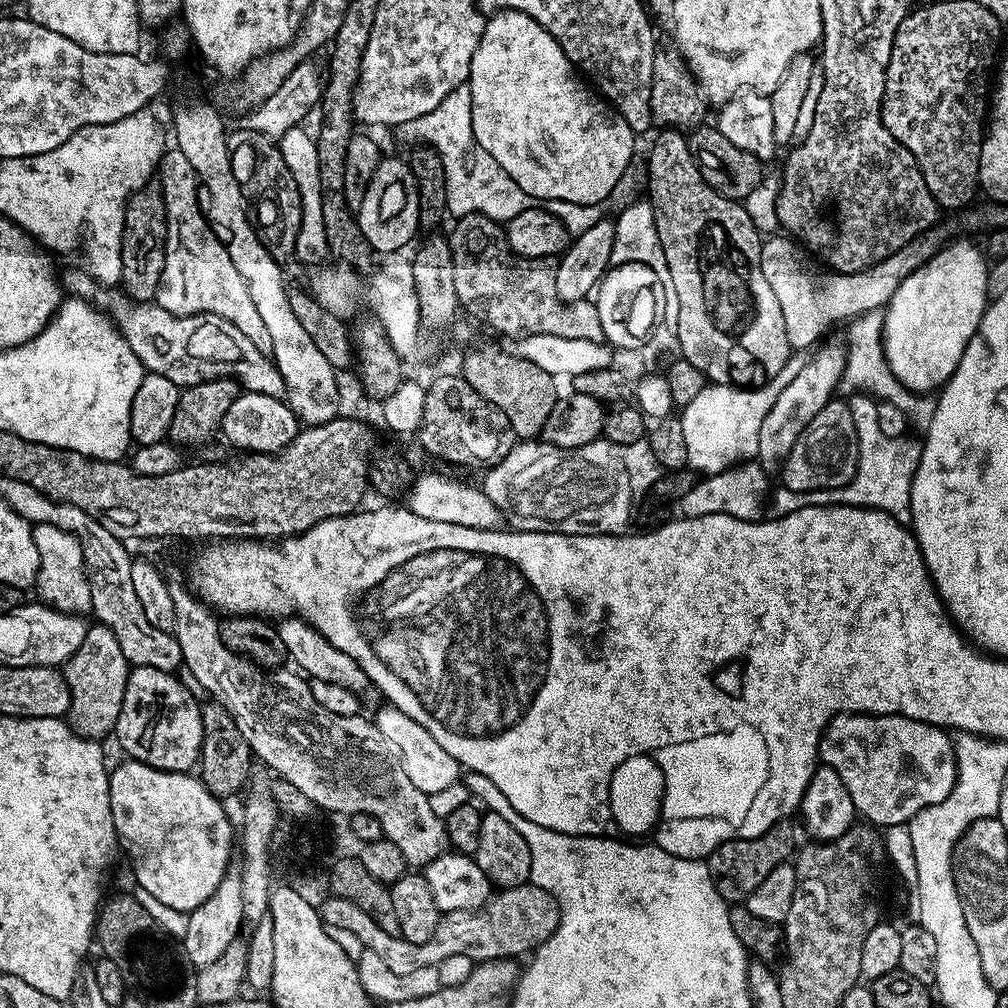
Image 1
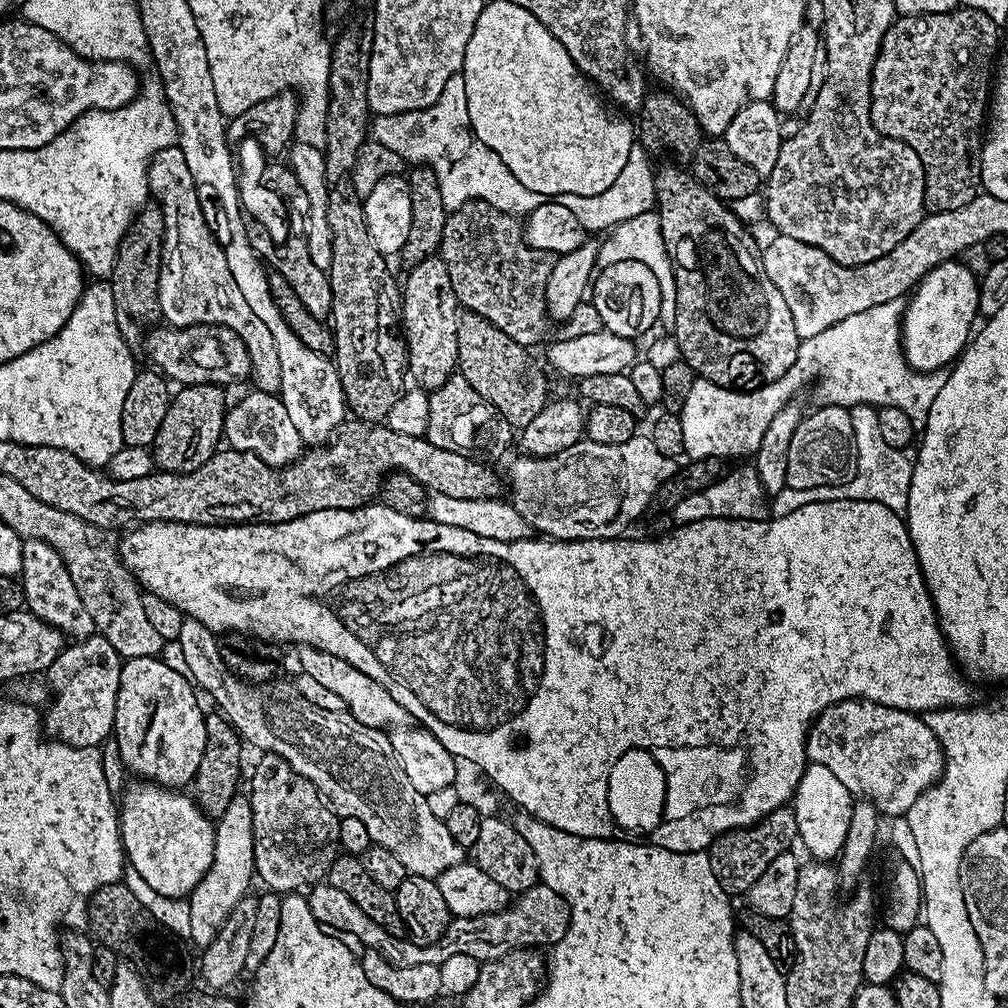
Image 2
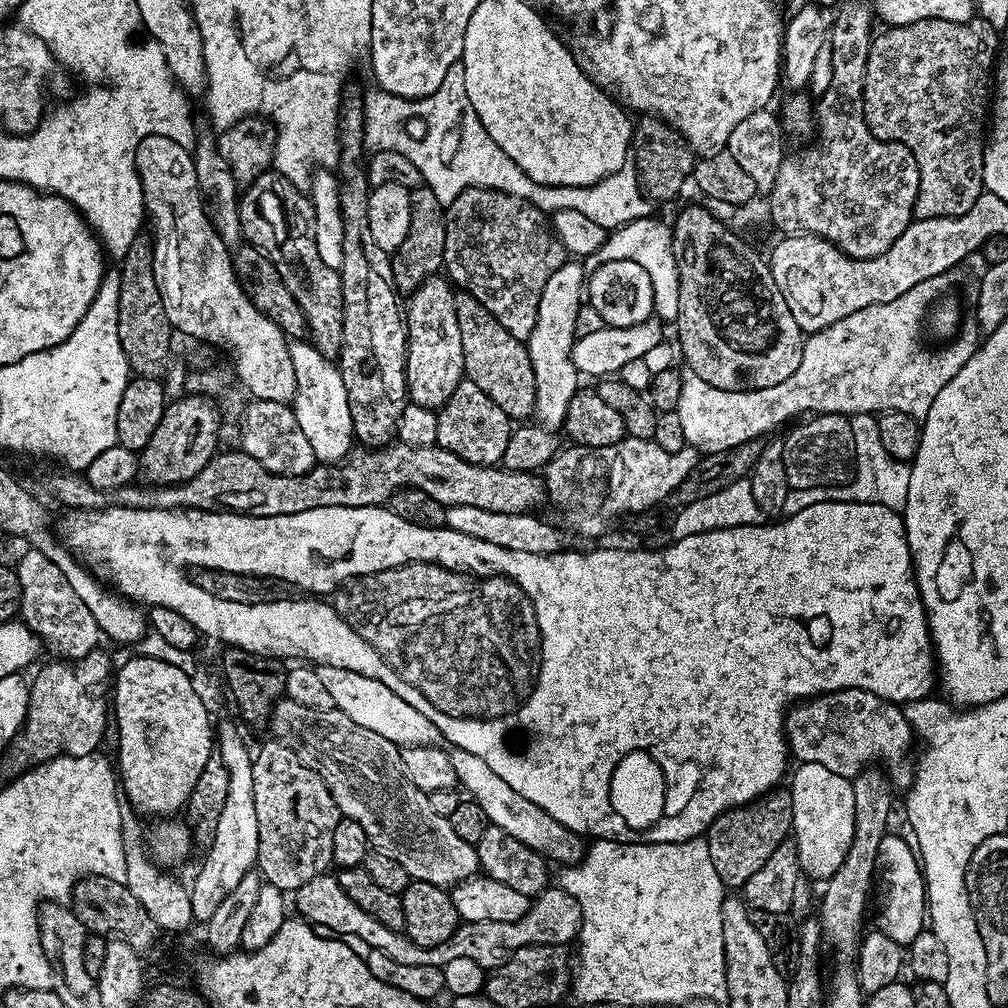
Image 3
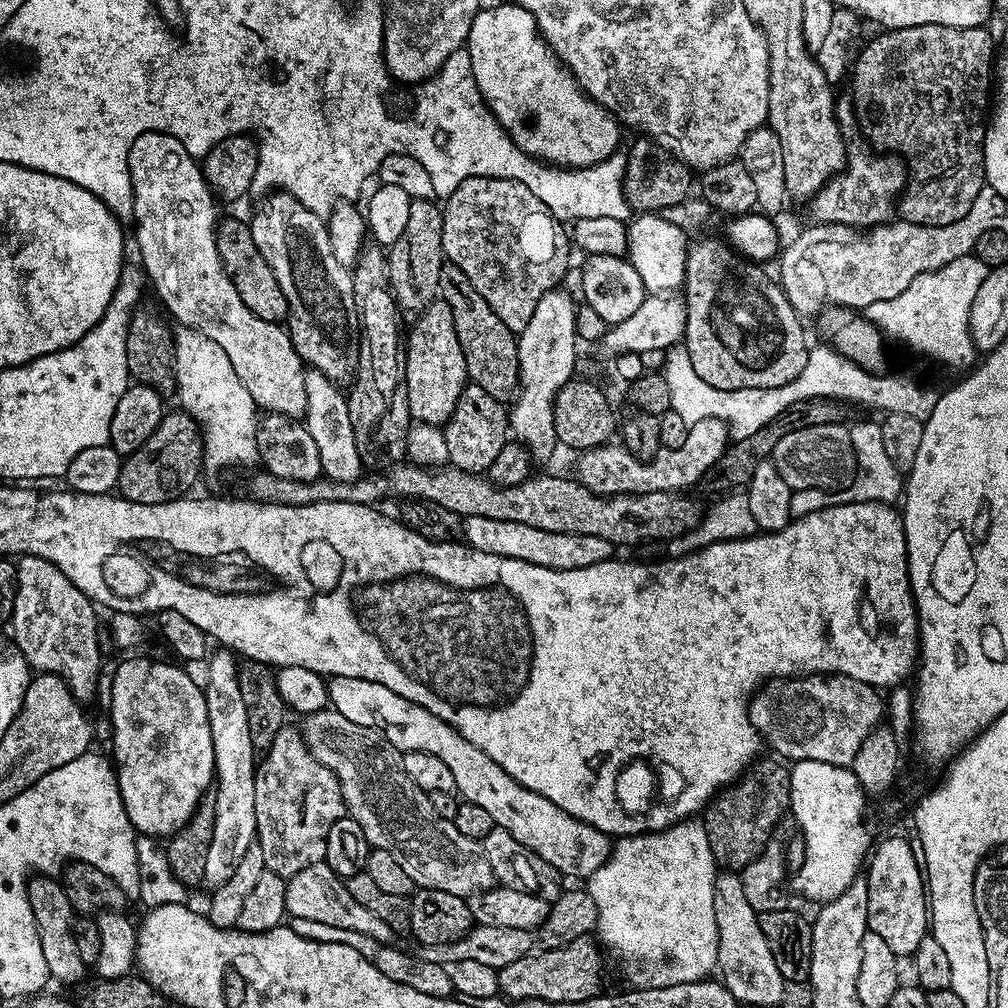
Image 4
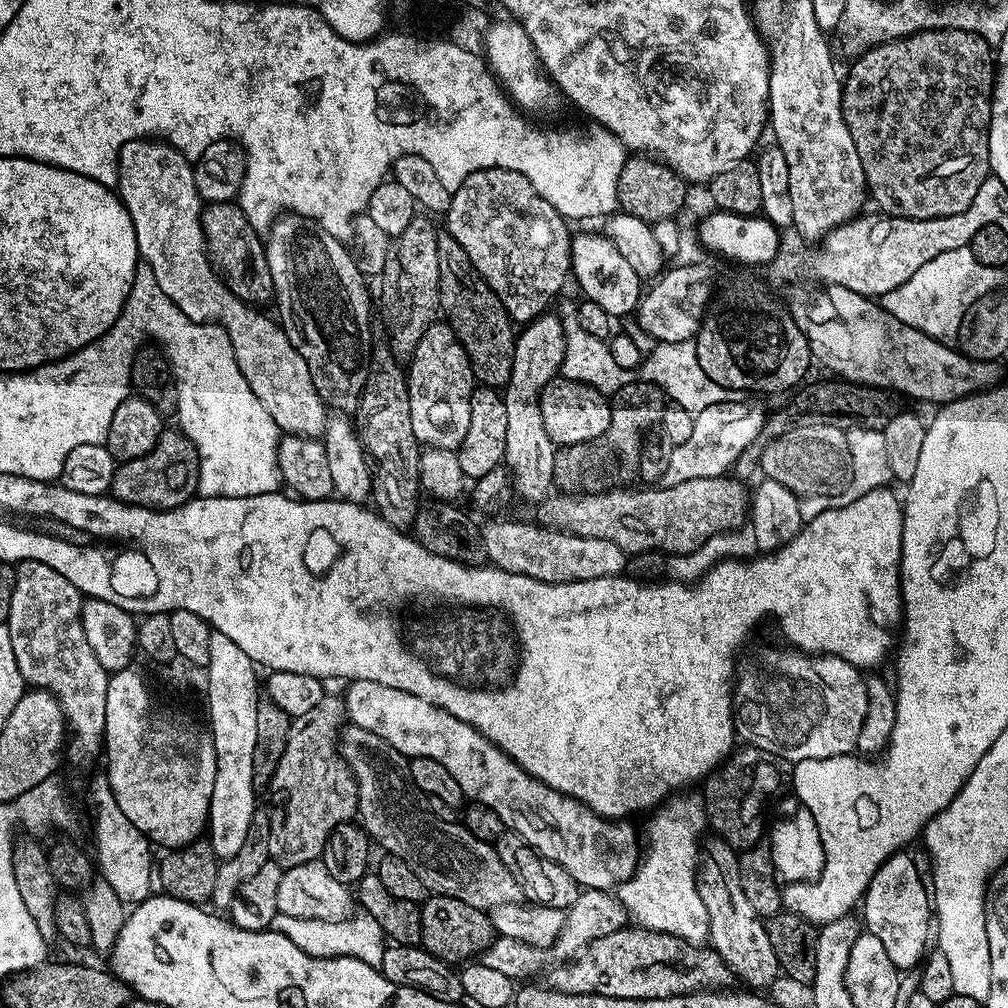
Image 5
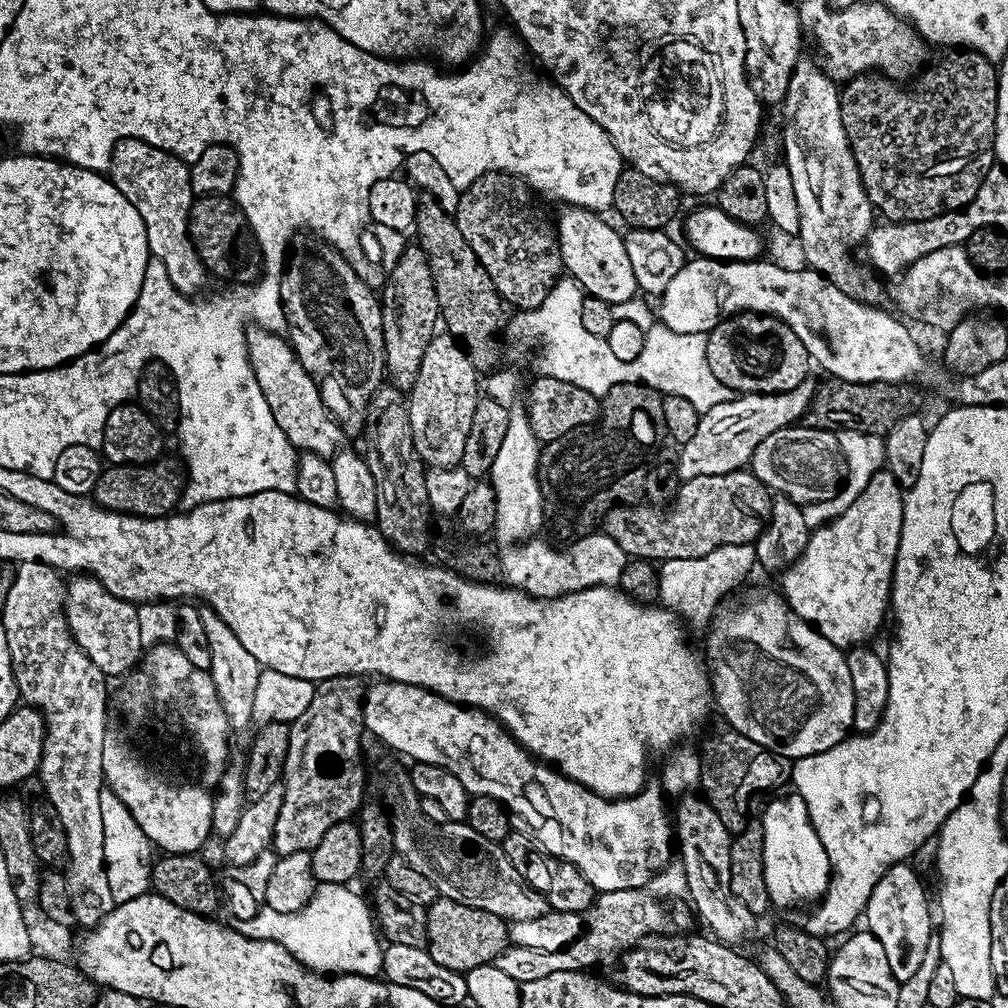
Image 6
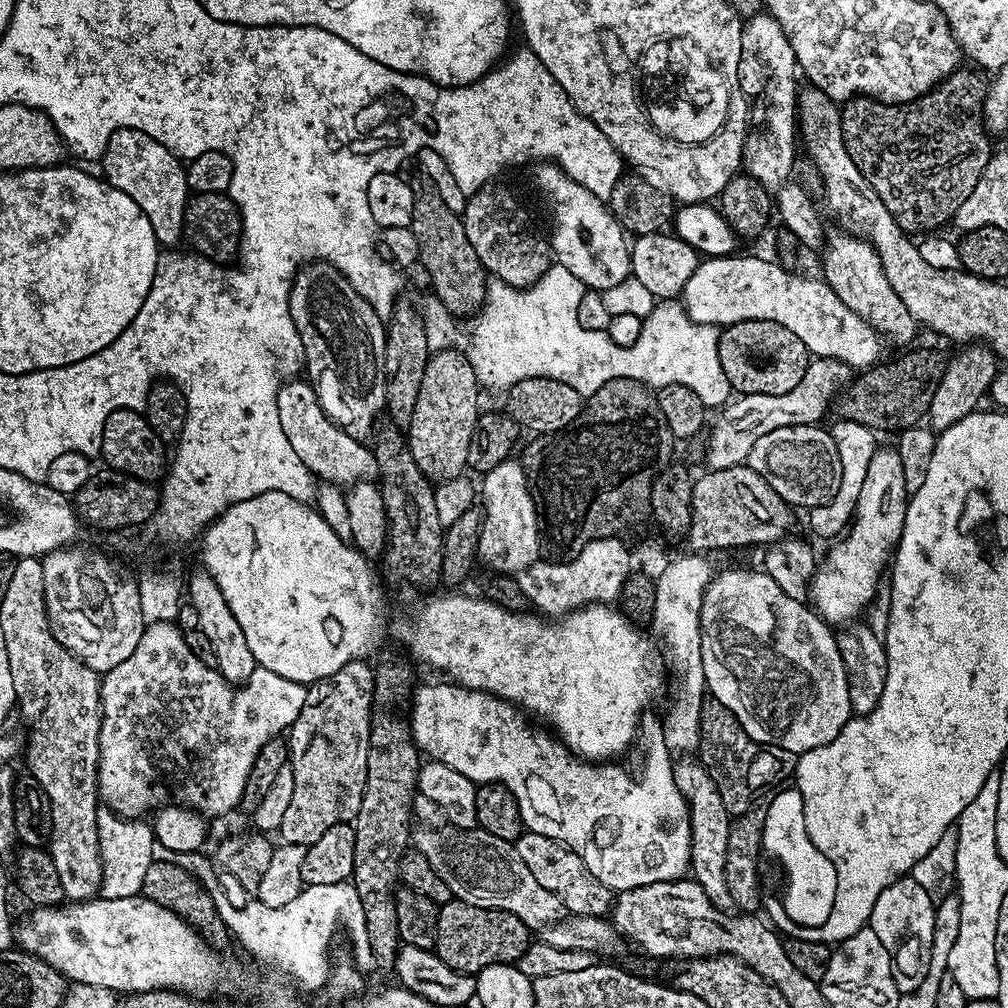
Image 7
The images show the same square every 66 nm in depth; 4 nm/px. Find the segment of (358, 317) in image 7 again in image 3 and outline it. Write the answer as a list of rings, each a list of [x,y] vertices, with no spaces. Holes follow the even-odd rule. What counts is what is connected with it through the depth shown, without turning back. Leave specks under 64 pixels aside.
[[[265,186],[260,191],[260,208],[252,204],[252,212],[240,212],[240,234],[247,243],[253,244],[259,252],[263,252],[278,270],[282,282],[286,282],[290,294],[294,294],[294,302],[302,310],[302,314],[308,323],[308,336],[323,356],[335,357],[342,346],[342,334],[344,333],[344,299],[342,298],[342,282],[340,273],[322,262],[318,254],[318,246],[313,232],[313,205],[311,199],[303,191],[288,190],[283,192],[280,188]]]

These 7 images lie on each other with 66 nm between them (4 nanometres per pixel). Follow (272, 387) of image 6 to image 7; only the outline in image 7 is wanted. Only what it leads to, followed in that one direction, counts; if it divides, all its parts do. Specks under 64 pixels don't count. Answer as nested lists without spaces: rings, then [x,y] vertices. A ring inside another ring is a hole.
[[[307,379],[292,380],[289,384],[281,383],[276,394],[276,405],[278,406],[278,420],[282,430],[286,430],[286,438],[290,438],[290,446],[294,446],[294,454],[302,458],[302,462],[311,470],[313,477],[339,486],[351,486],[361,478],[372,478],[377,475],[375,451],[367,443],[350,438],[350,434],[343,432],[326,415],[318,402],[316,389]]]

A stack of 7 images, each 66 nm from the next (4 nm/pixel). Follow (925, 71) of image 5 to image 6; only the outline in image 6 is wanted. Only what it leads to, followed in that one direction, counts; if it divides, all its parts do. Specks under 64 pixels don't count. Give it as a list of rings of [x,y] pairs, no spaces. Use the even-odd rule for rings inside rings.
[[[976,51],[947,54],[933,68],[925,67],[911,81],[912,88],[899,88],[895,79],[883,74],[861,74],[847,81],[840,92],[842,126],[850,150],[869,200],[885,221],[925,220],[963,208],[978,194],[985,174],[994,167],[997,65]]]

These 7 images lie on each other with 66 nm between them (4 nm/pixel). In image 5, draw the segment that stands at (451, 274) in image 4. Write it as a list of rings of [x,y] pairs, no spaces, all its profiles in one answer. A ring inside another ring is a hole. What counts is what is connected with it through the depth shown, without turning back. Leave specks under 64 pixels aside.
[[[447,234],[437,235],[438,242],[438,270],[440,271],[440,306],[447,323],[451,324],[454,334],[462,342],[472,367],[473,377],[481,385],[497,390],[507,385],[512,367],[514,366],[514,350],[516,349],[517,333],[512,332],[514,321],[504,308],[504,303],[496,297],[494,290],[476,272],[475,266],[470,262],[466,250],[454,242],[454,238]]]

